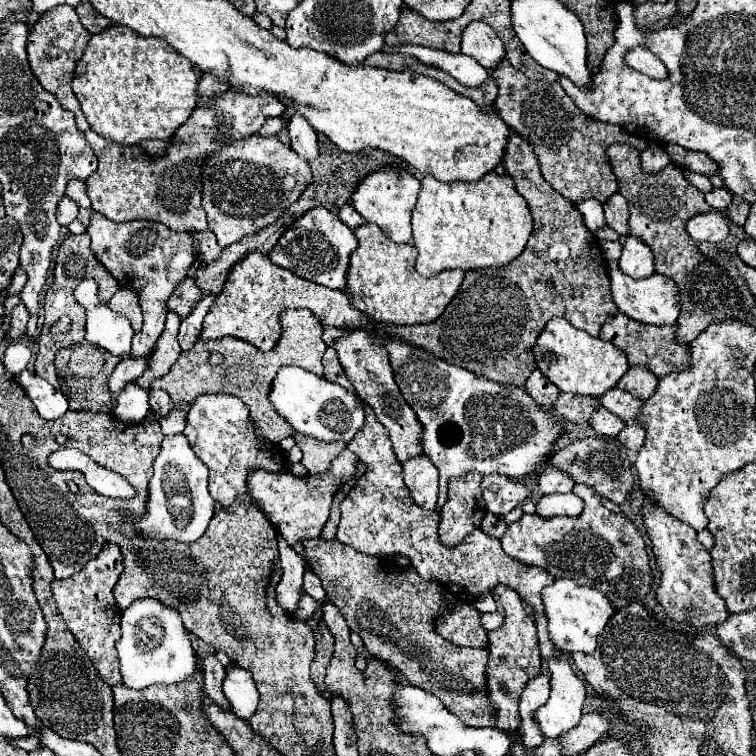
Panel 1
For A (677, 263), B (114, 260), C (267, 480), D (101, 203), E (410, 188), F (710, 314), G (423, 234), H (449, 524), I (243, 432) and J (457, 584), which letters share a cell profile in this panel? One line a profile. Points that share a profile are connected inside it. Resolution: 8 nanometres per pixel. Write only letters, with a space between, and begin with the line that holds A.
A F
B
C
D
E
G
H
I
J

